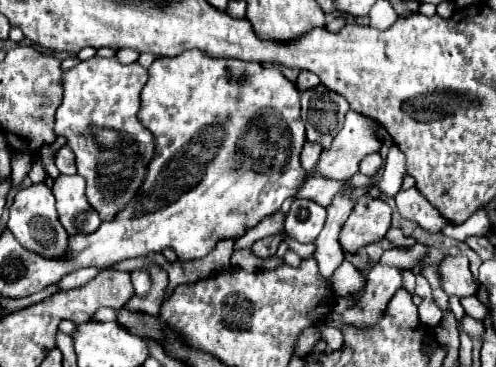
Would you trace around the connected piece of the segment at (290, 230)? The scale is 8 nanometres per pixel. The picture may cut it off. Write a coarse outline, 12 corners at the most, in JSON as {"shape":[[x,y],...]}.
{"shape":[[296,199],[284,233],[310,243],[322,231],[326,209]]}

